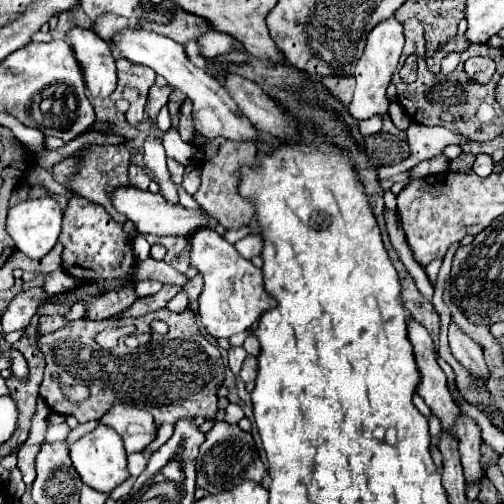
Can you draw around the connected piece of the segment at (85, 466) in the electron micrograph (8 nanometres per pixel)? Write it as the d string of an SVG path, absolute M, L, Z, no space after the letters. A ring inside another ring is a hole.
M99 424L93 432L85 434L77 442L71 444L71 460L75 470L79 472L81 480L91 486L93 490L109 494L115 486L125 482L129 478L127 474L127 454L121 444L121 436L113 432L113 428L105 428L105 424Z

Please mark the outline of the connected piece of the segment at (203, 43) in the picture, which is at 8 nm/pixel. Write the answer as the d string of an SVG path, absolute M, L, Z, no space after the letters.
M209 30L207 36L203 34L199 38L199 52L205 56L205 58L215 58L215 56L221 56L225 52L235 52L235 50L243 50L243 44L233 40L229 34L223 34L223 32L217 32L217 30Z

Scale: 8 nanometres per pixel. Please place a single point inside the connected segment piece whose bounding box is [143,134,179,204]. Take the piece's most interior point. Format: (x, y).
(155, 160)

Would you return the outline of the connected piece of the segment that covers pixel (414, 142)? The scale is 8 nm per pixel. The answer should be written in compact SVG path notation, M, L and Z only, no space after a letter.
M411 122L411 126L407 128L407 144L411 148L411 154L393 166L379 166L379 178L391 178L399 172L407 172L413 166L417 166L419 162L433 158L437 154L441 154L441 150L447 144L465 144L467 138L465 136L455 136L451 130L447 128L427 128L427 126L417 126L415 122Z

